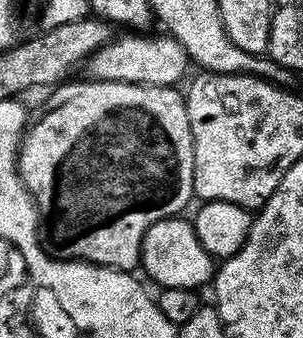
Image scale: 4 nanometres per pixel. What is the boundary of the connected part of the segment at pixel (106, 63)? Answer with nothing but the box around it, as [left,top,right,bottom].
[85,34,189,88]

